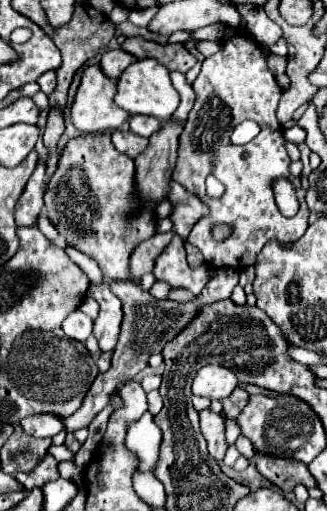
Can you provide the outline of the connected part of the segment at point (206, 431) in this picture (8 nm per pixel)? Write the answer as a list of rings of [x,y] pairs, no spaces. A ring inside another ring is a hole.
[[[205,409],[199,413],[201,417],[201,433],[207,441],[211,457],[221,461],[227,451],[227,441],[225,441],[225,419],[219,413],[213,413],[211,409]]]

